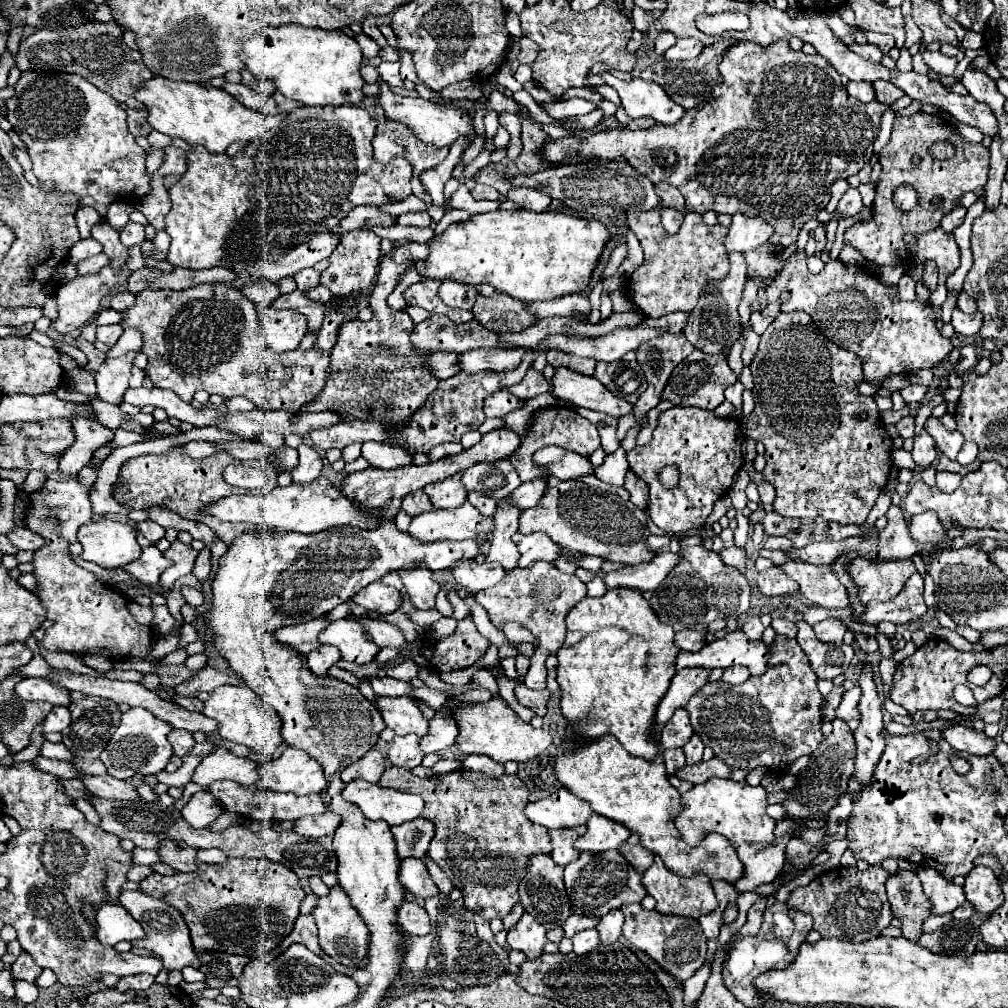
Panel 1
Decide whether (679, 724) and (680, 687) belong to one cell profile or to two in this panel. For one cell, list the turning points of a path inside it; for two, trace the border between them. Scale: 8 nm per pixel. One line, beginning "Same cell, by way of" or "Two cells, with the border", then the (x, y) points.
Two cells, with the border (658, 741), (662, 727), (665, 727), (670, 717), (675, 713), (675, 710), (684, 708)

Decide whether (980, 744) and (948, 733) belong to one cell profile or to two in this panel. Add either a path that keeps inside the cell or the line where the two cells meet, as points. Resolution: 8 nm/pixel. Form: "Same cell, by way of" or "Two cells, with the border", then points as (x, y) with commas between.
Same cell, by way of (964, 738)

